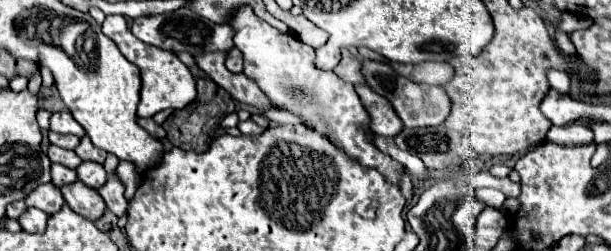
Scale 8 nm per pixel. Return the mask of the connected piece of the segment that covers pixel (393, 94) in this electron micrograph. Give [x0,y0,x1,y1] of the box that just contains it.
[363,61,451,127]

